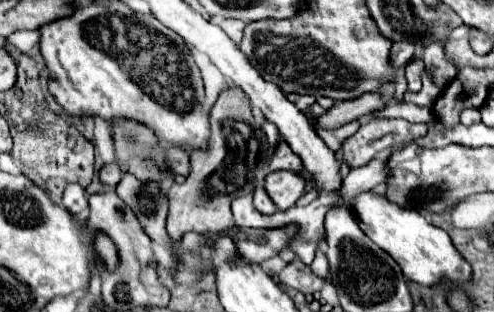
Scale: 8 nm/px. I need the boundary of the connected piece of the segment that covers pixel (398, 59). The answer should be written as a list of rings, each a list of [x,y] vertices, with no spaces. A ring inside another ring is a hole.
[[[395,42],[393,46],[391,46],[391,66],[397,70],[397,68],[401,68],[403,64],[407,64],[411,58],[413,58],[413,50],[415,50],[415,46],[411,44],[411,42]]]

